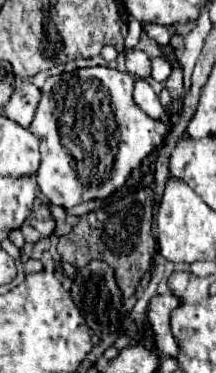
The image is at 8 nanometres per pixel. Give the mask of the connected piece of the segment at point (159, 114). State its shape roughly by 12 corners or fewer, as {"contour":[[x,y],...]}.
{"contour":[[146,79],[134,83],[134,101],[152,119],[166,121],[158,95]]}

